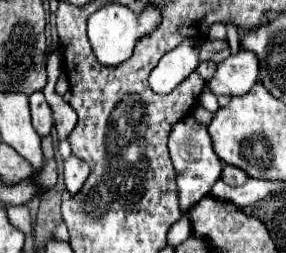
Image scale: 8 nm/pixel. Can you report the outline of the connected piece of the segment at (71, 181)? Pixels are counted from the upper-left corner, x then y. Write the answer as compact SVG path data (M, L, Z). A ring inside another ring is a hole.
M70 157L64 163L64 183L66 189L70 191L70 195L76 195L80 191L80 187L84 185L84 181L90 175L90 167L86 161L80 161L78 157Z

